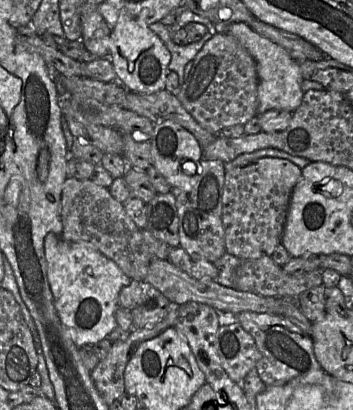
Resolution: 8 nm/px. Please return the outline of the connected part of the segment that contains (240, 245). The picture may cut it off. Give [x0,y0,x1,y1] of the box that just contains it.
[222,157,301,260]

